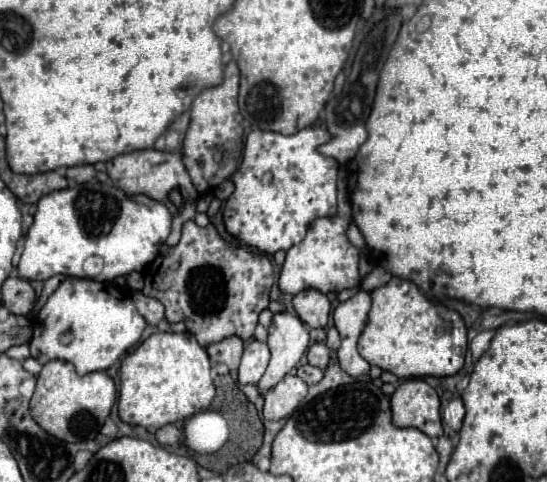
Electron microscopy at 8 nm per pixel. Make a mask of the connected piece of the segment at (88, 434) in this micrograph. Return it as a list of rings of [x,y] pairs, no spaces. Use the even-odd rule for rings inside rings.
[[[49,361],[43,365],[37,377],[37,389],[31,397],[31,417],[53,437],[79,443],[95,439],[111,413],[117,389],[113,379],[105,371],[95,371],[89,375],[77,375],[69,361]]]

